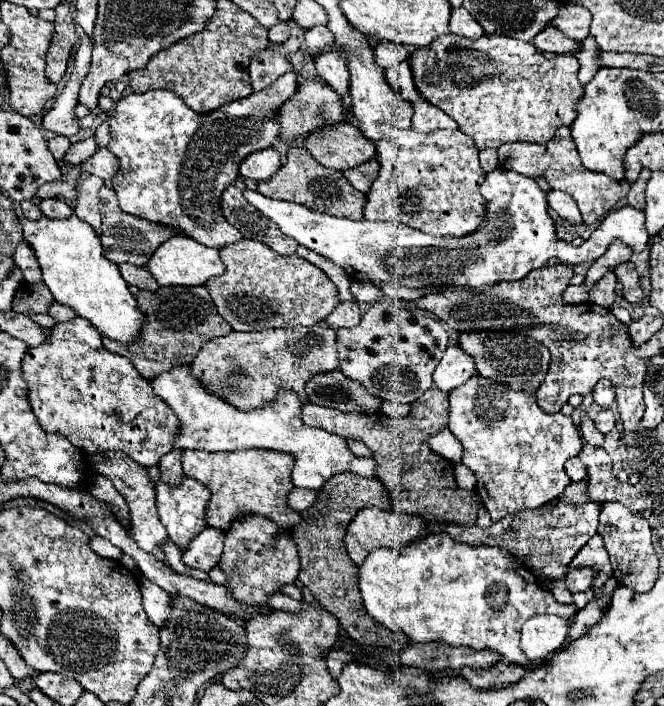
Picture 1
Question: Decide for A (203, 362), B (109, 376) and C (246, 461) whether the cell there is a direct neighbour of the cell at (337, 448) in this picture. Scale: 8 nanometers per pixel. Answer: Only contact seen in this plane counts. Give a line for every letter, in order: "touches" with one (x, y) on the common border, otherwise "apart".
A: touches (234, 405)
B: touches (169, 407)
C: touches (251, 448)

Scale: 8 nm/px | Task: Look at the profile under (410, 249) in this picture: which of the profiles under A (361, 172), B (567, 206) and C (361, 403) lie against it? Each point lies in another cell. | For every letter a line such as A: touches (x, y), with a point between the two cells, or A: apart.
A: apart
B: touches (547, 202)
C: apart

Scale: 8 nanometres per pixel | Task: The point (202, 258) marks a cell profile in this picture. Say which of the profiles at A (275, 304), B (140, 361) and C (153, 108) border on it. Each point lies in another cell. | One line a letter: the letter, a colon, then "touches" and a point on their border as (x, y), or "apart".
A: touches (223, 265)
B: touches (183, 285)
C: touches (197, 240)

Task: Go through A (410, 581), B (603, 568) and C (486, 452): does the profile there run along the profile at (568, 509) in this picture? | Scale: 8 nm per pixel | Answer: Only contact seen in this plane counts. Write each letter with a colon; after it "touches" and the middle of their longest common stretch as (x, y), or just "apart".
A: touches (490, 546)
B: touches (581, 549)
C: touches (534, 508)

